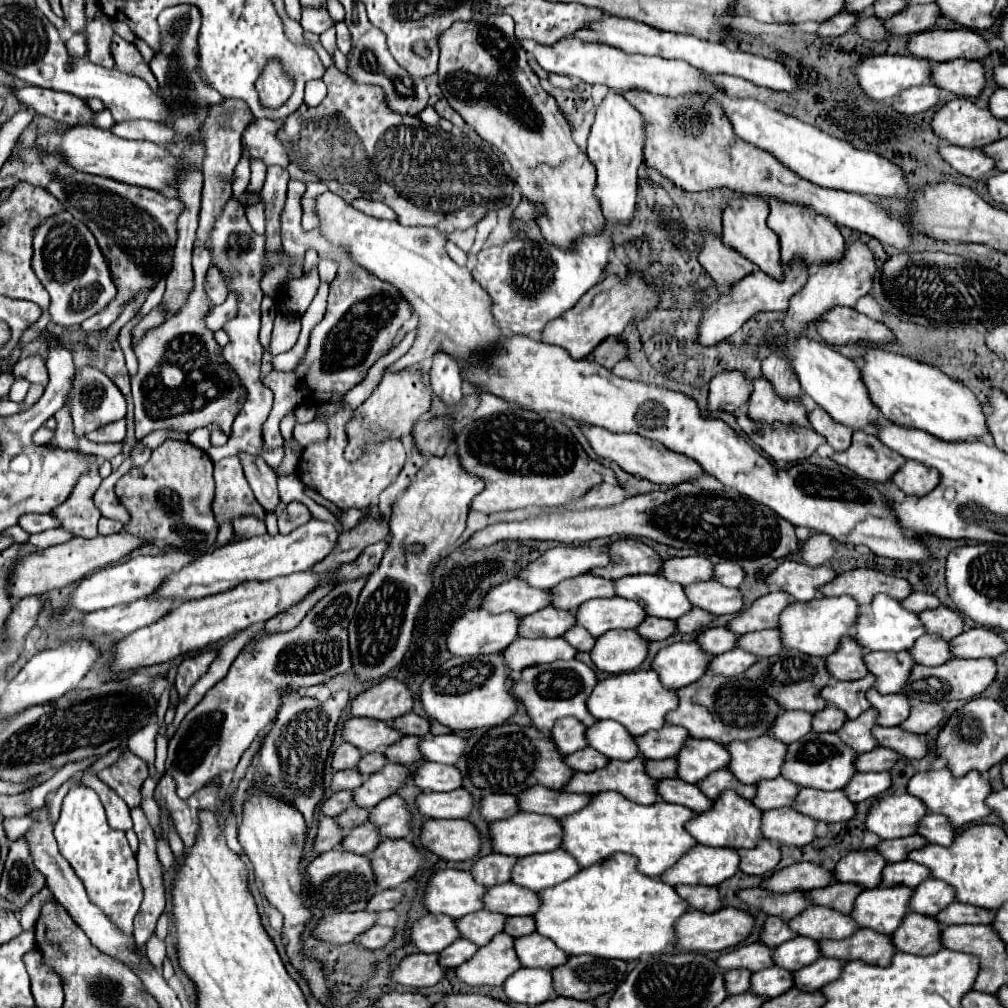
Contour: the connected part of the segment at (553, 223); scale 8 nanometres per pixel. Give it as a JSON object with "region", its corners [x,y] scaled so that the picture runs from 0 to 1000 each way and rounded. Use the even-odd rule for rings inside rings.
{"region":[[[485,14],[477,20],[453,20],[447,30],[441,30],[436,36],[436,85],[439,91],[439,97],[447,103],[449,109],[457,113],[457,117],[479,137],[485,139],[499,155],[501,161],[509,169],[509,179],[515,185],[517,192],[527,198],[531,204],[539,204],[541,210],[533,214],[533,222],[537,226],[537,232],[541,238],[547,238],[547,242],[555,242],[557,246],[563,246],[570,234],[586,232],[598,226],[598,212],[594,210],[594,200],[590,198],[588,185],[590,185],[590,167],[584,163],[582,153],[574,149],[574,145],[566,137],[566,127],[561,115],[555,111],[551,99],[547,93],[543,93],[535,81],[535,75],[525,65],[523,50],[515,46],[515,40],[511,36],[511,24],[507,16],[497,14]],[[499,71],[499,89],[509,87],[511,97],[501,97],[499,103],[489,101],[489,87],[493,83],[493,77]]]}

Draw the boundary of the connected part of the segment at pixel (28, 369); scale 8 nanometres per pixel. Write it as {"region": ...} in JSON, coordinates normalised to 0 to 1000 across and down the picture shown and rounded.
{"region":[[[27,353],[27,355],[19,357],[13,365],[13,373],[25,375],[29,379],[41,379],[41,381],[47,381],[47,377],[49,377],[45,357],[39,353]]]}

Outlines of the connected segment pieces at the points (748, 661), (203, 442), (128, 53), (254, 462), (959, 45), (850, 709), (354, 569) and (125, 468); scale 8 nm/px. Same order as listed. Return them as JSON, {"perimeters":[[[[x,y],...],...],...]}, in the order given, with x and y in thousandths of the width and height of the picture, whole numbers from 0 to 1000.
{"perimeters":[[[[729,643],[725,647],[719,647],[717,651],[709,651],[705,657],[705,669],[717,669],[717,671],[733,671],[741,663],[745,663],[749,657],[753,657],[753,651],[743,649],[735,643]]],[[[195,425],[193,429],[188,431],[188,438],[193,440],[197,446],[207,446],[209,444],[209,427],[205,425]]],[[[114,36],[112,44],[110,44],[110,50],[112,50],[112,56],[114,56],[114,65],[120,71],[142,77],[150,85],[150,89],[156,91],[156,79],[154,79],[152,71],[148,69],[148,63],[142,60],[138,50],[134,48],[134,44],[128,44],[122,38]]],[[[237,452],[237,454],[241,460],[241,466],[243,466],[243,474],[245,474],[255,498],[265,508],[273,508],[273,504],[277,502],[273,468],[269,468],[269,464],[257,452]]],[[[959,28],[914,32],[902,40],[902,50],[906,56],[916,56],[930,63],[949,58],[975,60],[985,52],[973,34]]],[[[862,669],[856,675],[848,675],[848,677],[828,677],[816,683],[814,688],[818,690],[820,698],[834,702],[840,708],[840,712],[846,714],[864,702],[864,698],[858,692],[858,687],[866,683],[868,675],[870,673]]],[[[376,538],[376,540],[368,540],[368,542],[364,542],[352,558],[342,560],[342,562],[336,565],[336,569],[332,571],[332,575],[338,577],[338,575],[350,575],[350,573],[368,569],[368,567],[376,562],[382,544],[384,544],[384,538]]],[[[126,453],[115,467],[110,468],[108,474],[102,476],[98,486],[94,488],[94,502],[98,504],[100,512],[116,516],[116,518],[122,518],[122,520],[126,520],[128,512],[126,512],[126,506],[118,500],[118,496],[114,492],[114,482],[118,474],[125,470],[130,465],[130,462],[131,456]]]]}

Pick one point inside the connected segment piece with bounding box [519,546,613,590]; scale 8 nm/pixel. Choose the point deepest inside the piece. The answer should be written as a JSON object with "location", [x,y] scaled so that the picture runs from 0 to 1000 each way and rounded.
{"location":[560,558]}

